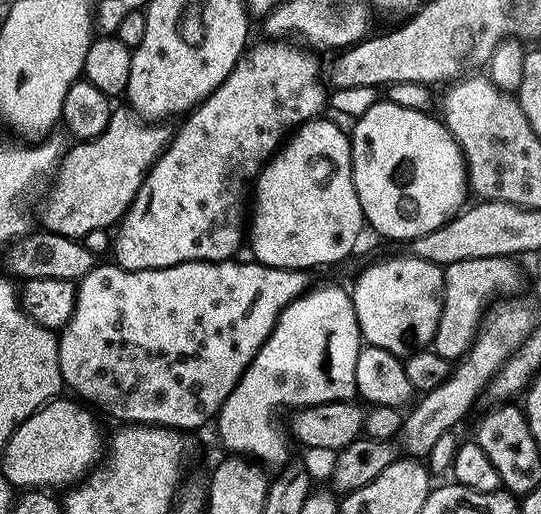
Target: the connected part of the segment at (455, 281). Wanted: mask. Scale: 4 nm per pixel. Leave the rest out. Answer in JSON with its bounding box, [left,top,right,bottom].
[432,257,520,360]

